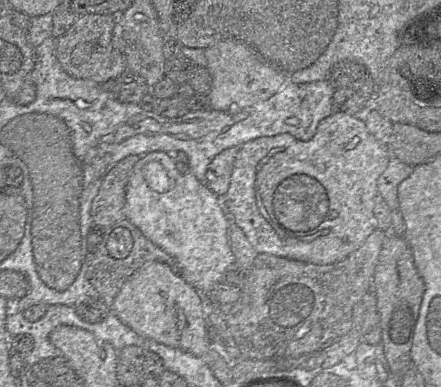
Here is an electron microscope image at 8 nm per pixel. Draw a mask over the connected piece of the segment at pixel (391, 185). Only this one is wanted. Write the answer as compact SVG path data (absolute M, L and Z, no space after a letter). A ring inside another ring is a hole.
M390 156L387 168L377 181L377 190L391 211L399 210L398 186L413 170L413 167L400 162L395 156Z

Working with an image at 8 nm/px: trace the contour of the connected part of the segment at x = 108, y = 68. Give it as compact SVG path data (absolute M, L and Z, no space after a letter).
M84 15L77 18L66 34L55 40L57 59L64 72L74 79L103 84L126 71L123 56L113 48L112 37L116 16Z

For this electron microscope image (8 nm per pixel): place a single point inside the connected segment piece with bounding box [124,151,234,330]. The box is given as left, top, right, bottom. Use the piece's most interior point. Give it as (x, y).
(178, 213)

